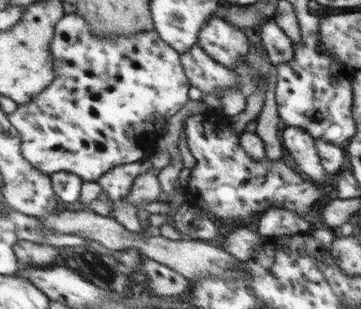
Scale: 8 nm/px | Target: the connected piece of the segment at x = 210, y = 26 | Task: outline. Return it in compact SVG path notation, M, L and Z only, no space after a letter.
M213 17L200 32L198 46L226 68L234 68L239 57L246 57L250 50L244 30L223 18Z

